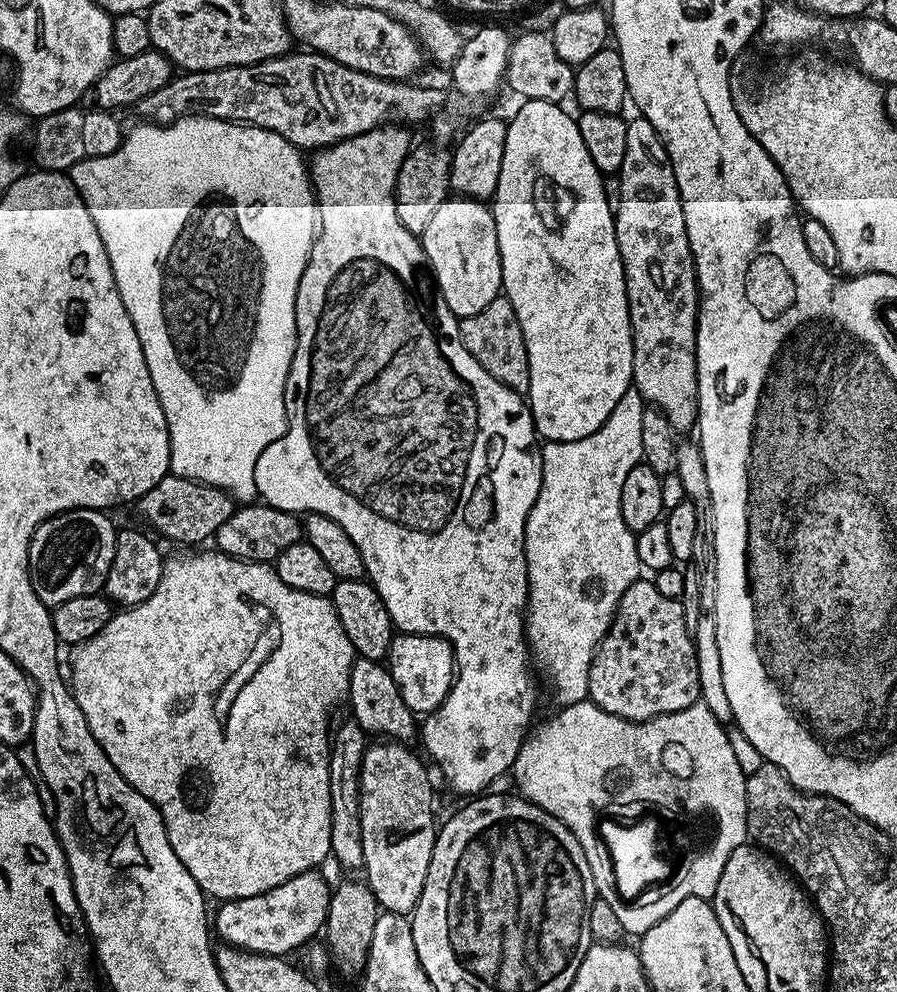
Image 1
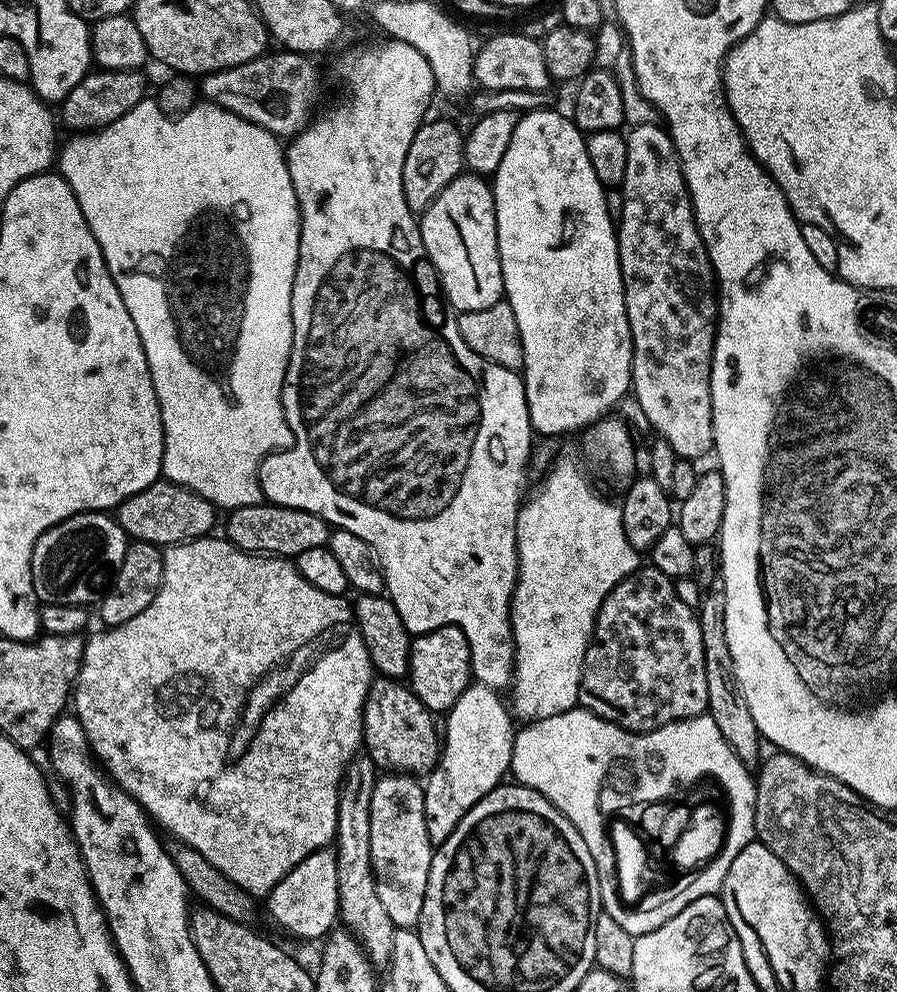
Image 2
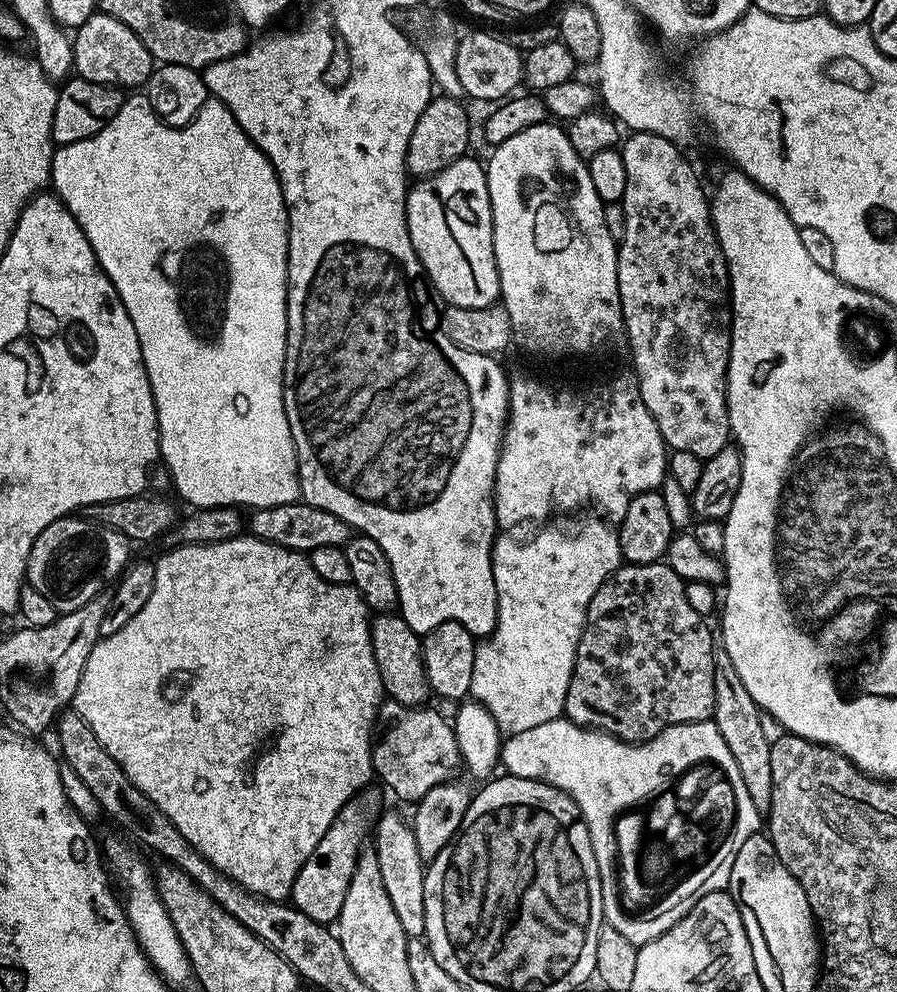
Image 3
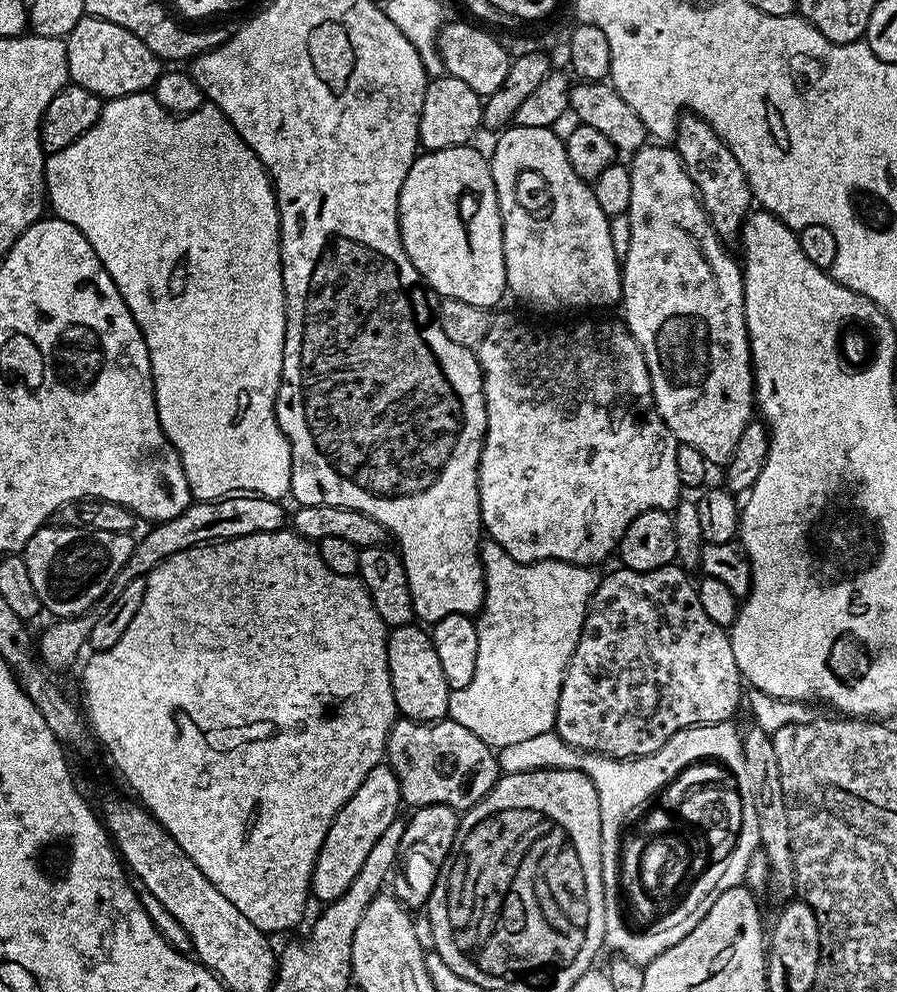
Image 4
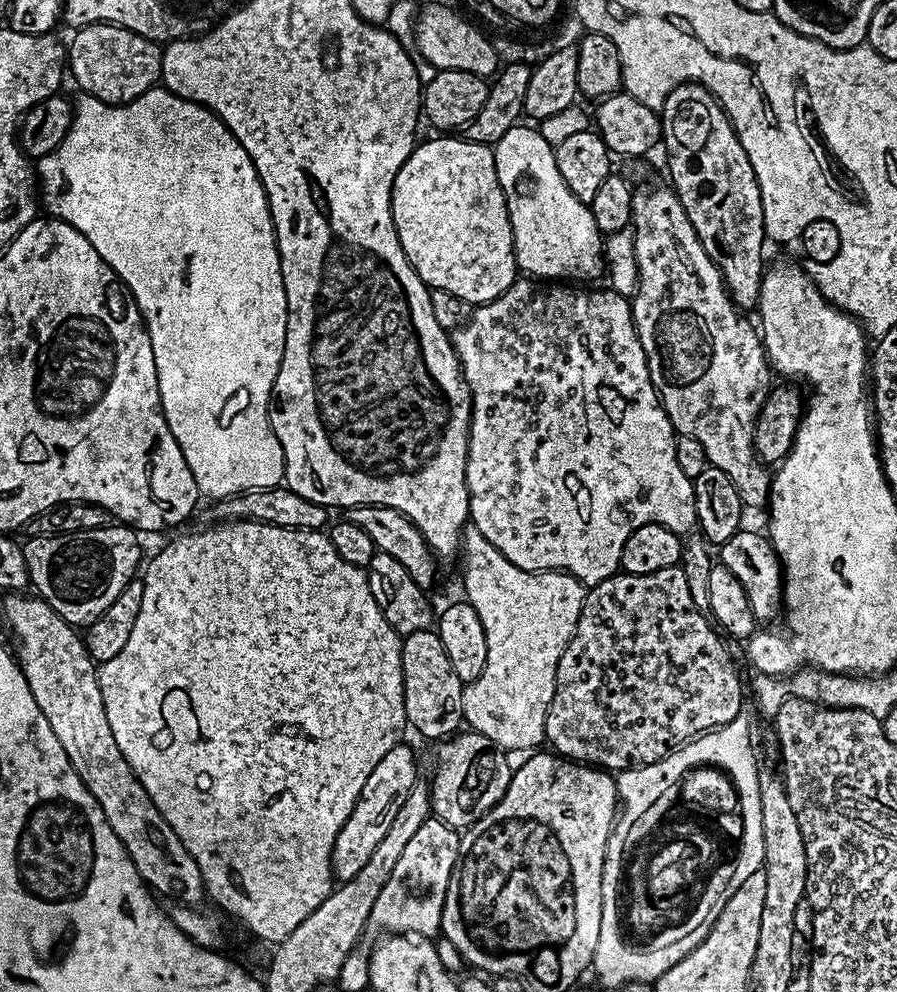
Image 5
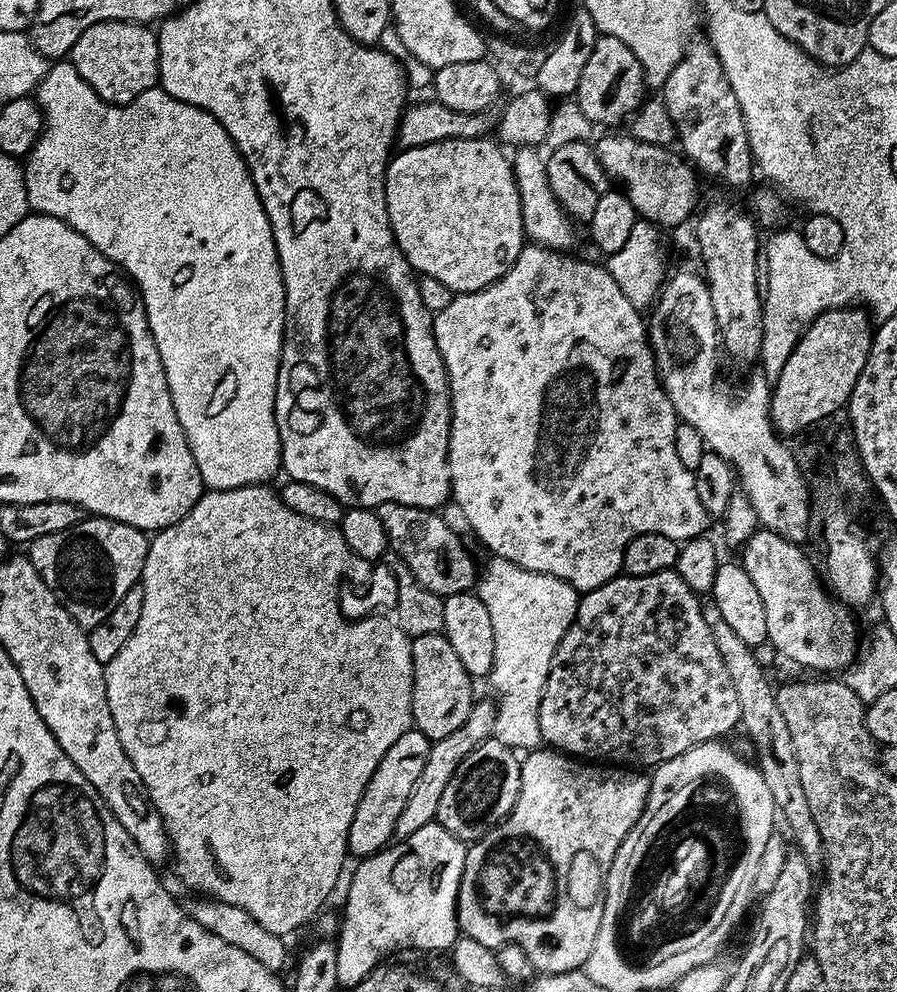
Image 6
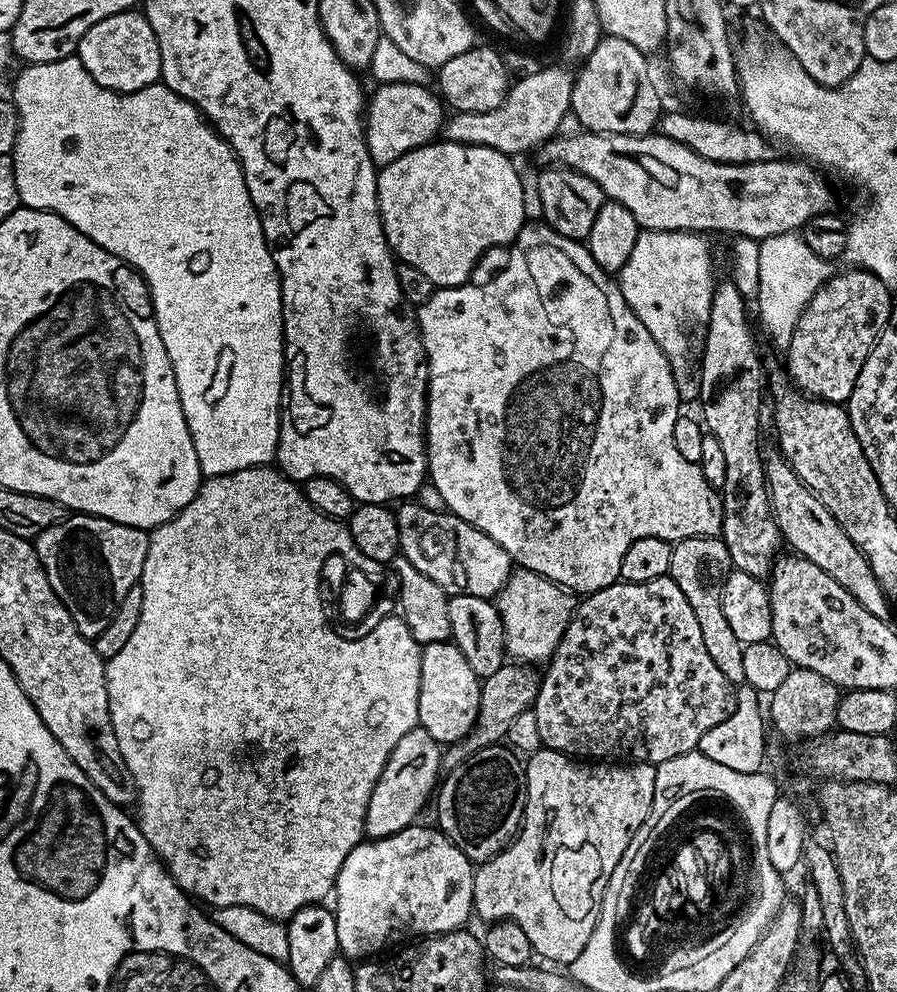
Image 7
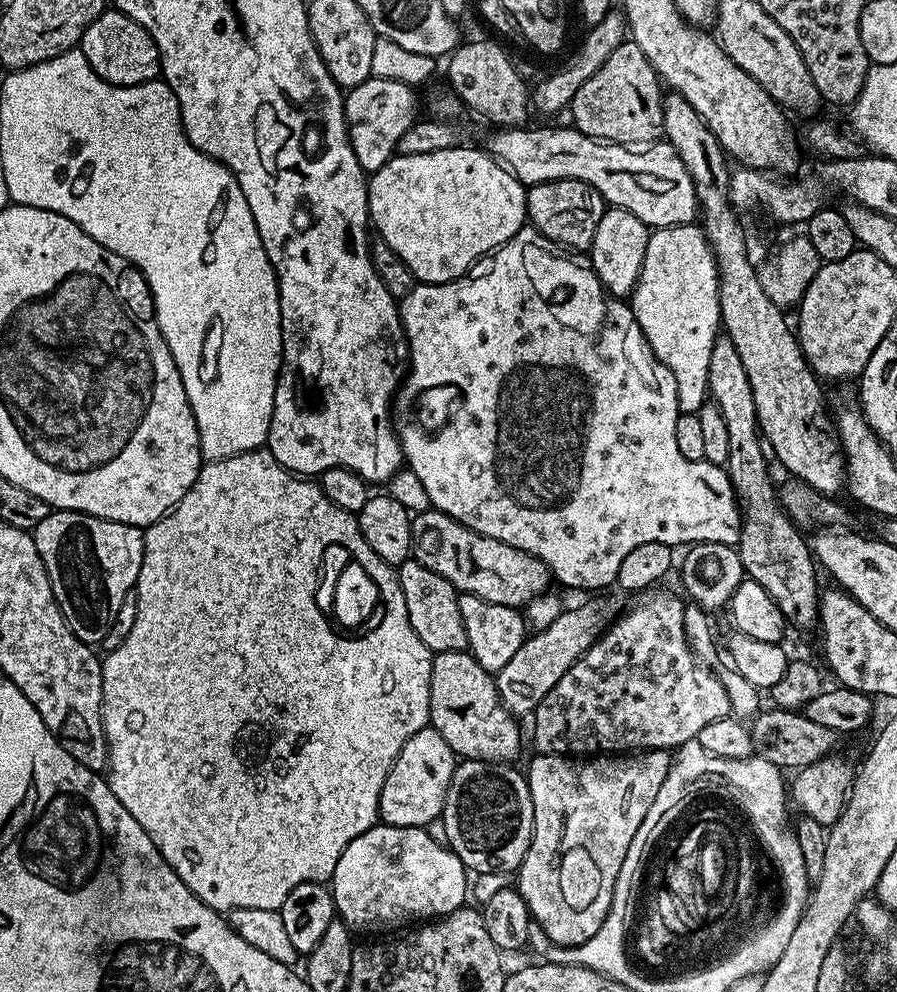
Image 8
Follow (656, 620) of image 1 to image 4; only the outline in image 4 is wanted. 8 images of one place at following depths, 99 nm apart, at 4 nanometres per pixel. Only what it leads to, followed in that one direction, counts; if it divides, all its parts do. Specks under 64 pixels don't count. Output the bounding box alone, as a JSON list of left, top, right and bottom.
[555,563,742,760]

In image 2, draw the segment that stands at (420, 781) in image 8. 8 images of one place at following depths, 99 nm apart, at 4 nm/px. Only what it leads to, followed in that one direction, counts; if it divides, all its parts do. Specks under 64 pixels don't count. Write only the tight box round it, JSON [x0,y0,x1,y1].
[266,847,340,941]

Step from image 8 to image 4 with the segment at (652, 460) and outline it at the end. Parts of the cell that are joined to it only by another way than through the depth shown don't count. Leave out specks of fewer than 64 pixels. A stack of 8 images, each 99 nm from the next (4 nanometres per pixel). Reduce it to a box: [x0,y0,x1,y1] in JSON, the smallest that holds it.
[475,316,682,566]

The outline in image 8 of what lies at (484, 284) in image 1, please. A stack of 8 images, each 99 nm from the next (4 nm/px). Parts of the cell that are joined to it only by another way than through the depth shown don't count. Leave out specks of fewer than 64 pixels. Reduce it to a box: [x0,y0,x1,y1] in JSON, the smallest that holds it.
[368,147,528,284]

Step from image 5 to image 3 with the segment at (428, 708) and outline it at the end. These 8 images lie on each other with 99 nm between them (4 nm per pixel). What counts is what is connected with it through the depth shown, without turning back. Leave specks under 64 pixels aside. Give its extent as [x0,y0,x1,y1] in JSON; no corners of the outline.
[372,614,433,709]

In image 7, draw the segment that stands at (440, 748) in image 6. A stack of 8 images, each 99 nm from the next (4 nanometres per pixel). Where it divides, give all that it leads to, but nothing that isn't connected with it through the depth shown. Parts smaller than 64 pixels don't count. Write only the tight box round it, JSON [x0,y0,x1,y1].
[443,662,541,770]

